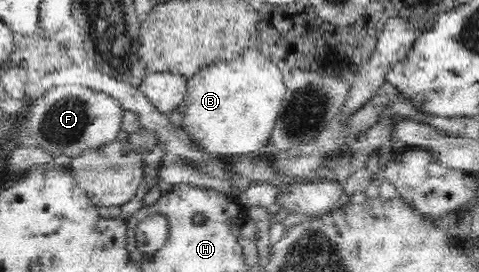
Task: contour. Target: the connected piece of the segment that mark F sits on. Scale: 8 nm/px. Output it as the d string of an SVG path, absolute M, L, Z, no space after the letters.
M72 85L66 89L50 89L32 105L32 113L25 120L32 143L46 149L53 157L66 155L73 158L86 149L96 149L116 139L122 131L124 107L112 96L88 87Z

